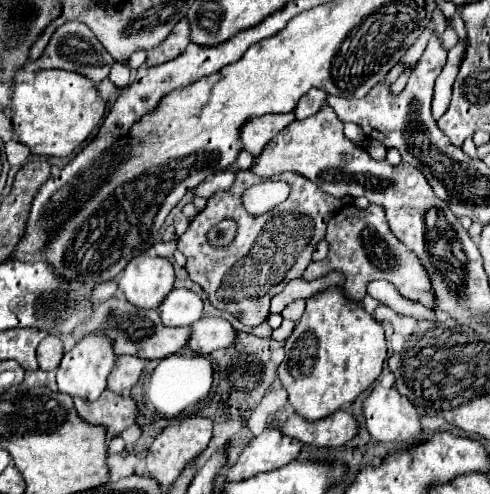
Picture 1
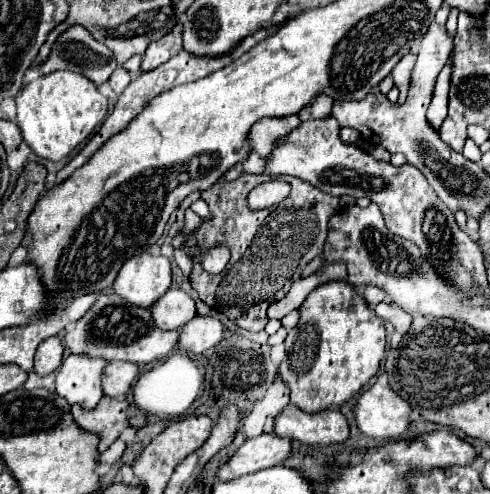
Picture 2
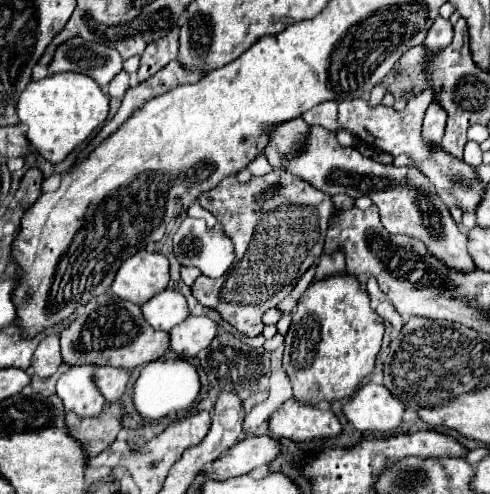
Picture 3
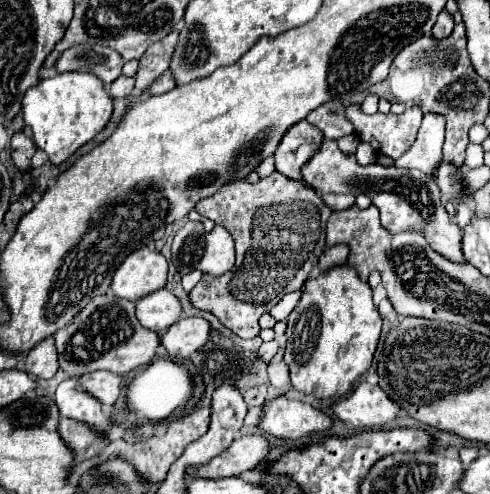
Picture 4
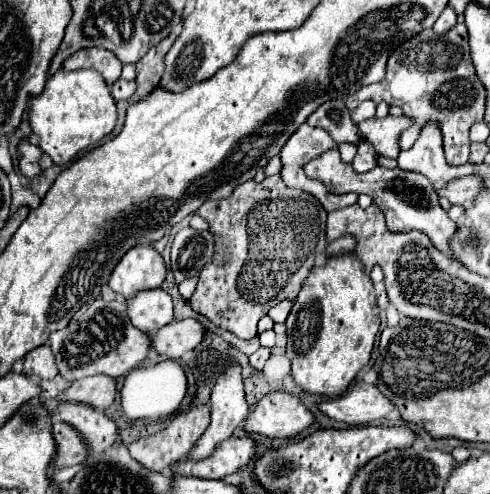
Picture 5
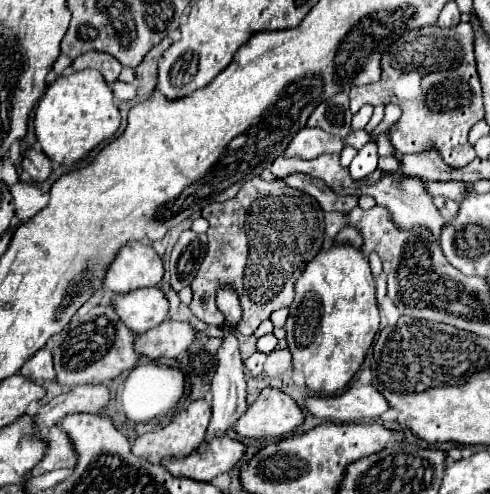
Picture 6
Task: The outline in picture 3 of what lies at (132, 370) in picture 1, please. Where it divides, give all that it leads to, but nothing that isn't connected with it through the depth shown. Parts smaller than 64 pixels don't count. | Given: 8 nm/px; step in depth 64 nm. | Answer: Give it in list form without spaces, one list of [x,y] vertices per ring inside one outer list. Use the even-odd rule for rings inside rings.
[[[100,366],[96,370],[96,384],[108,402],[120,400],[122,394],[126,392],[128,382],[130,382],[130,370],[108,368],[108,366]]]

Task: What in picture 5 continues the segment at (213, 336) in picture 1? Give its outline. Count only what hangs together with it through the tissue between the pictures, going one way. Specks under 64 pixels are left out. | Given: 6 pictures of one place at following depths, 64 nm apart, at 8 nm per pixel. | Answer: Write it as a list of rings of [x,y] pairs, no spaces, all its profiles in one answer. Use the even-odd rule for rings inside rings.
[[[184,318],[174,320],[172,324],[160,328],[152,336],[152,348],[158,354],[178,360],[184,356],[184,352],[196,348],[196,344],[200,344],[202,338],[204,338],[204,326],[196,318]]]

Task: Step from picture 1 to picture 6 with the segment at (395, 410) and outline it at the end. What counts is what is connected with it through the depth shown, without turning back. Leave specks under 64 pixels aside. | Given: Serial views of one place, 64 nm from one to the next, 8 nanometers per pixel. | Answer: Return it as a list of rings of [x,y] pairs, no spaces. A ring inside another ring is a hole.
[[[354,382],[346,392],[338,396],[308,398],[306,406],[314,416],[338,422],[378,418],[390,408],[386,398],[374,386],[362,382]]]

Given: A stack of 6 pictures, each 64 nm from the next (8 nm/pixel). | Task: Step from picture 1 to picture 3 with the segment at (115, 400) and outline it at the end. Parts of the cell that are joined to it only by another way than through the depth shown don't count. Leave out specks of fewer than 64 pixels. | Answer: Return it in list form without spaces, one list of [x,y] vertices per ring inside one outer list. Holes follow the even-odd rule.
[[[114,402],[114,404],[104,404],[102,414],[92,418],[78,420],[74,412],[68,412],[66,424],[70,434],[84,444],[86,454],[98,456],[116,440],[116,434],[122,430],[122,414],[124,414],[122,404]]]

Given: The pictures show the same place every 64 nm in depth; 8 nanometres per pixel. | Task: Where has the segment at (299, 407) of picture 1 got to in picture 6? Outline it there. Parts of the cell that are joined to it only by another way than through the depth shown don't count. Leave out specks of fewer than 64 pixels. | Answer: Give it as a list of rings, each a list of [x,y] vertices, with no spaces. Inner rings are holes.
[[[334,244],[322,250],[296,282],[296,298],[284,326],[294,370],[304,374],[306,386],[316,394],[332,396],[344,392],[362,366],[378,324],[376,282],[364,254],[348,244]]]

